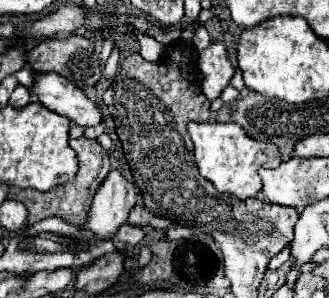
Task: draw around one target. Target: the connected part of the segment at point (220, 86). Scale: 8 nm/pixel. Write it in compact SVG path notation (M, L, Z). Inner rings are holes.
M220 41L210 43L210 47L200 53L198 67L200 67L202 77L204 77L204 95L210 101L218 99L234 75L226 47Z

